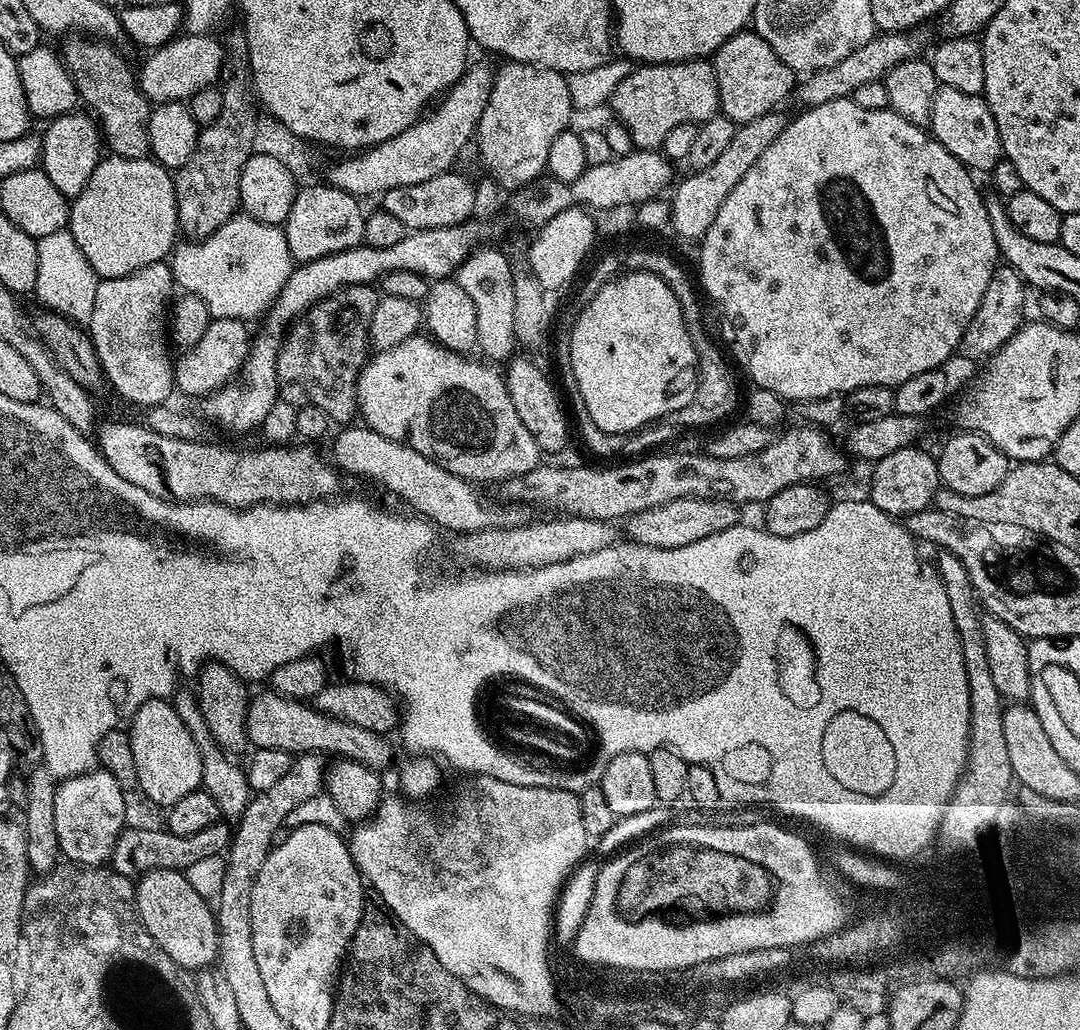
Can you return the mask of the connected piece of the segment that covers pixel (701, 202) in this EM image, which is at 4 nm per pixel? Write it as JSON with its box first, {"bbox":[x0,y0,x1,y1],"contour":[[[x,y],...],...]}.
{"bbox":[670,111,786,242],"contour":[[[779,111],[767,112],[762,114],[762,118],[754,118],[754,122],[739,125],[728,149],[711,166],[706,166],[706,170],[688,174],[680,185],[678,185],[679,183],[675,185],[676,193],[670,196],[671,231],[674,230],[678,235],[685,236],[686,239],[693,240],[693,242],[703,238],[706,230],[710,230],[710,222],[714,222],[714,218],[718,218],[718,210],[722,210],[722,202],[726,202],[730,190],[734,190],[734,186],[738,186],[738,182],[742,182],[746,170],[750,170],[750,166],[754,166],[754,162],[758,162],[758,158],[762,158],[766,146],[772,145],[774,138],[778,138],[778,134],[782,134],[786,120],[780,115]]]}

